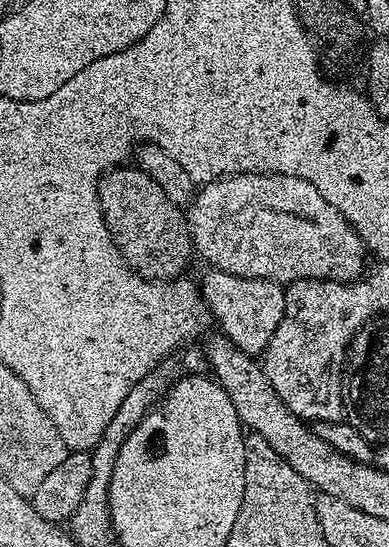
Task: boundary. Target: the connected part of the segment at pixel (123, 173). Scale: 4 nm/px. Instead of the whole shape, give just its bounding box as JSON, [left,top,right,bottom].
[99,167,193,283]

